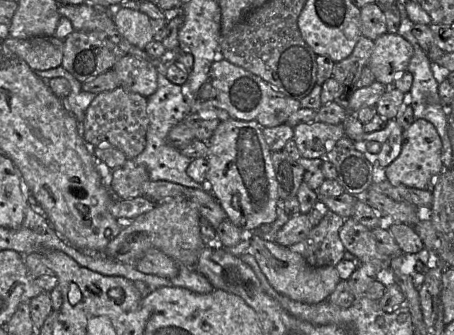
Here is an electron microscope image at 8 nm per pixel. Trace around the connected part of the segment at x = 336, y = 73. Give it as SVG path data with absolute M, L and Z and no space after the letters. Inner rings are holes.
M361 36L350 56L334 64L333 77L339 83L340 96L333 102L342 108L348 108L349 98L356 90L375 82L370 68L373 49L374 41Z

